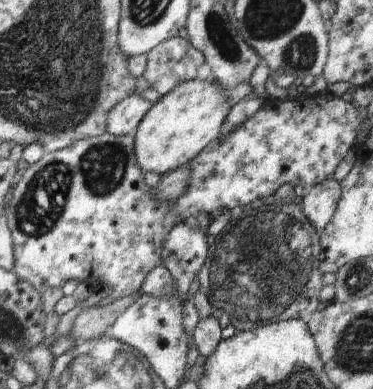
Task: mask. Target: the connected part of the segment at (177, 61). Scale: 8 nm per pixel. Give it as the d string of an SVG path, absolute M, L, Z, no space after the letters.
M172 37L147 52L144 78L149 88L161 96L174 90L180 82L196 77L198 68L205 62L204 55L186 38Z

